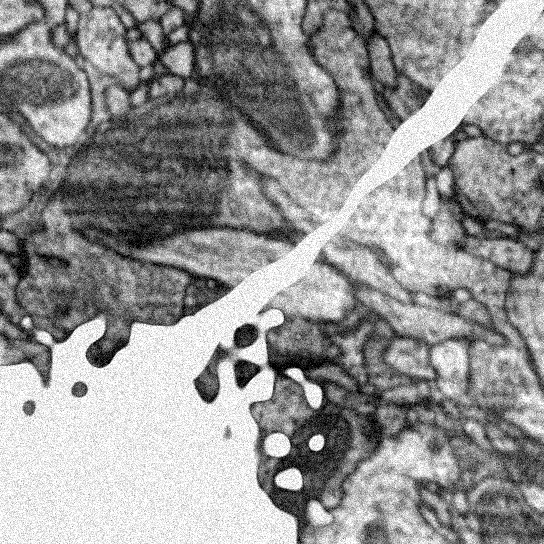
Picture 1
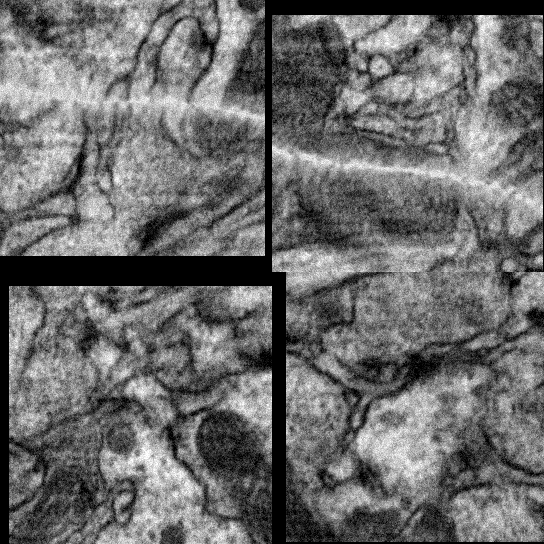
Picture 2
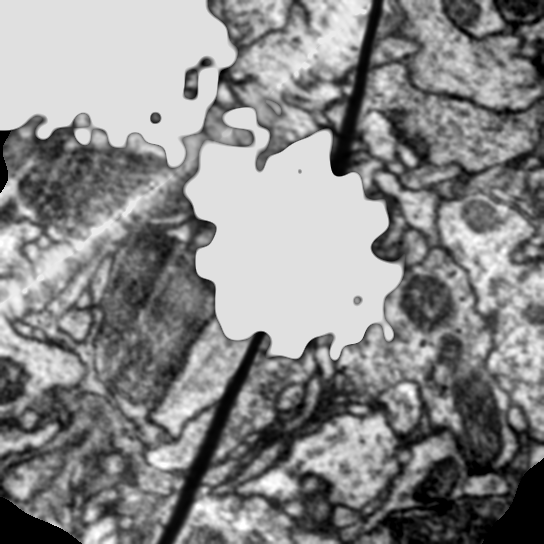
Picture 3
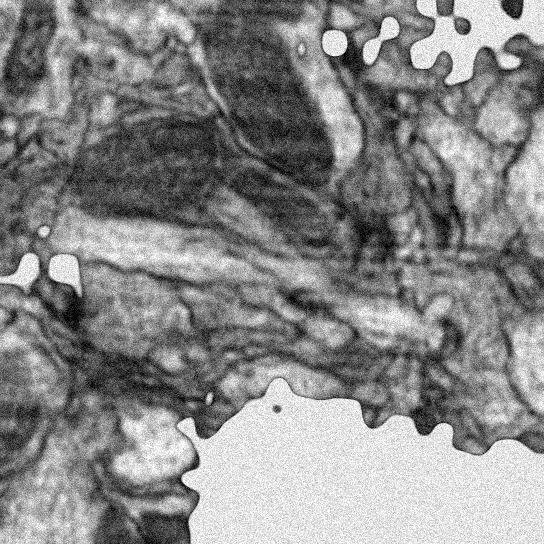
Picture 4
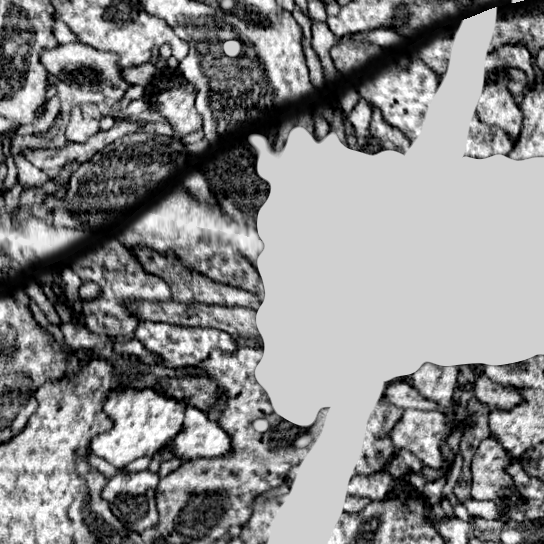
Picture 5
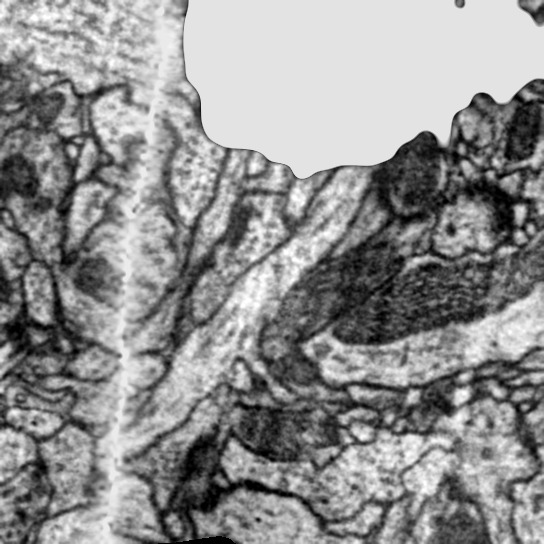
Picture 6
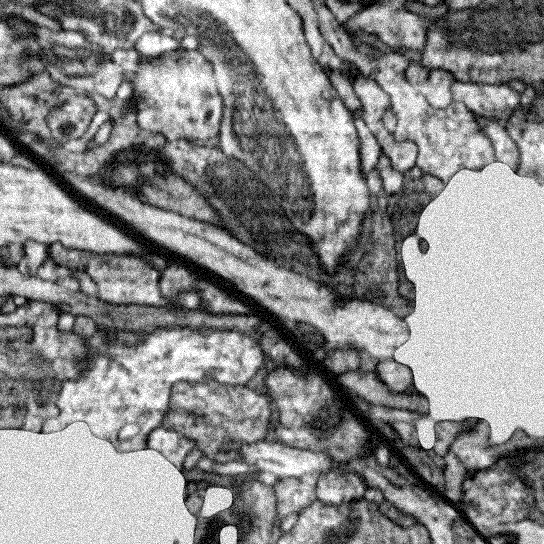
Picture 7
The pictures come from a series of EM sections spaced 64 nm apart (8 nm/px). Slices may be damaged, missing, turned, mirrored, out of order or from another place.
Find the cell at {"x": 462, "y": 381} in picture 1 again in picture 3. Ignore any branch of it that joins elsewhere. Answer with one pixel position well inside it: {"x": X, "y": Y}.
{"x": 409, "y": 156}

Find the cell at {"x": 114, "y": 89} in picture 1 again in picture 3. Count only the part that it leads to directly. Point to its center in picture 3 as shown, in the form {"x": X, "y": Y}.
{"x": 77, "y": 323}

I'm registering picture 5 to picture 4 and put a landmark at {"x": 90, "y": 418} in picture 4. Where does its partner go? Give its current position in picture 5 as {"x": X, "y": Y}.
{"x": 77, "y": 400}

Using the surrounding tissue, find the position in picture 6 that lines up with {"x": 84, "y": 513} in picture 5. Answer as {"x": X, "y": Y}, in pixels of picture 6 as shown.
{"x": 57, "y": 60}

